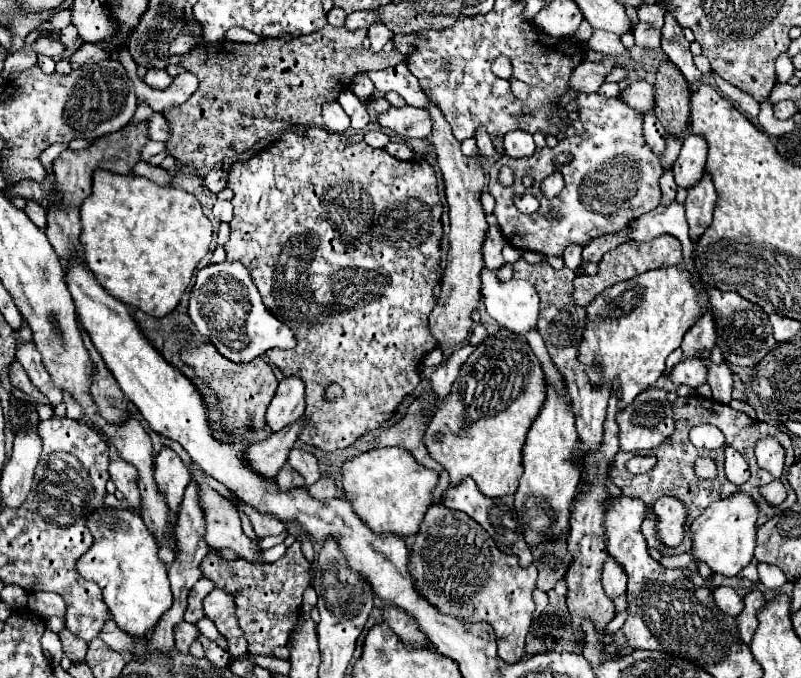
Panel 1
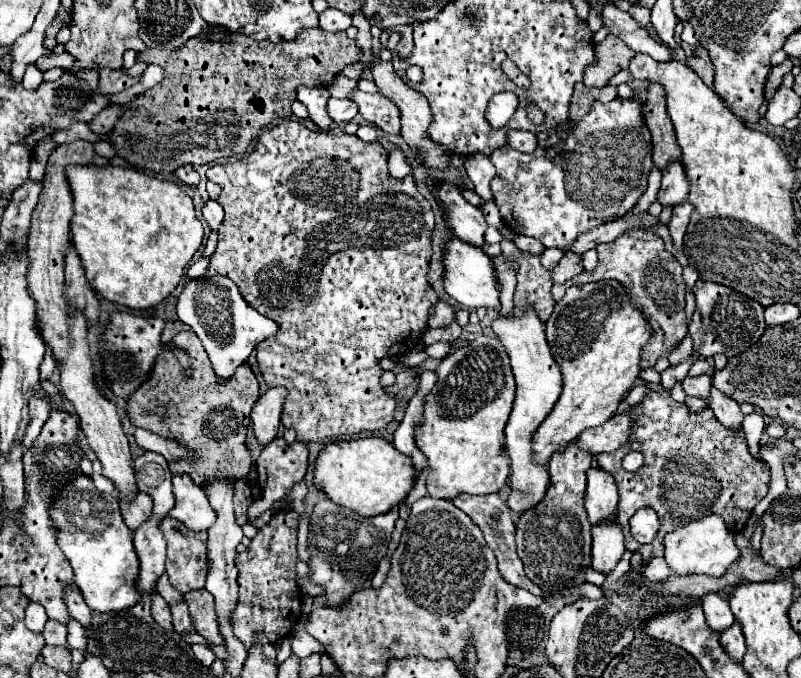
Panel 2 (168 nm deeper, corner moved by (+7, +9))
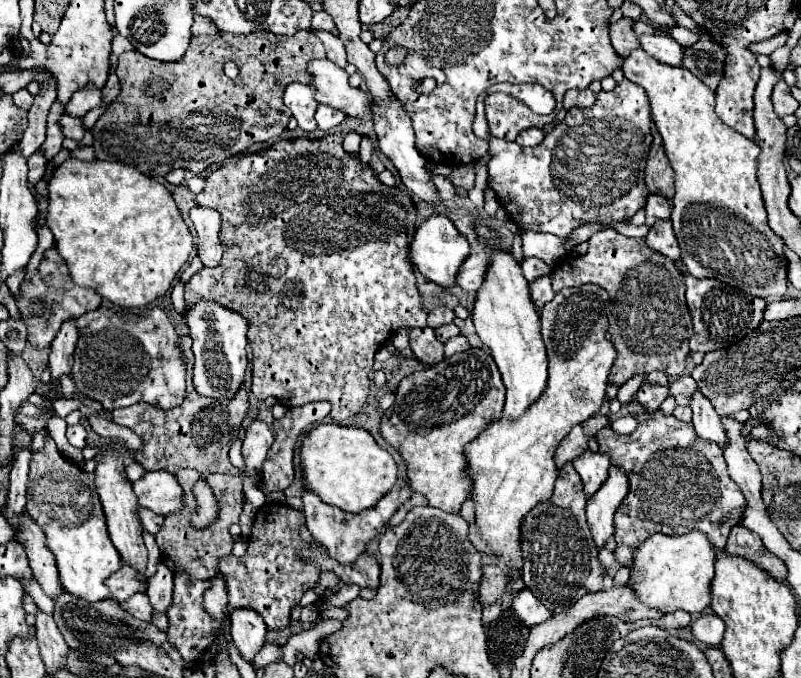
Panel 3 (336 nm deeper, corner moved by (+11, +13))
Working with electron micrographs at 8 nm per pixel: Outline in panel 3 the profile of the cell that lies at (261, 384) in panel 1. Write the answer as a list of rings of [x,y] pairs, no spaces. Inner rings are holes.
[[[180,337],[178,345],[182,349],[182,357],[188,369],[186,375],[186,399],[182,405],[170,409],[170,411],[162,411],[158,407],[146,405],[146,403],[138,403],[132,407],[122,407],[122,409],[114,409],[112,421],[132,429],[134,433],[138,433],[138,437],[142,437],[144,445],[142,449],[138,449],[136,453],[136,463],[140,463],[146,471],[168,471],[168,473],[176,473],[178,469],[190,467],[200,471],[202,475],[210,475],[210,473],[226,473],[226,475],[240,475],[240,471],[236,467],[232,467],[230,459],[228,459],[228,449],[232,445],[234,439],[238,439],[238,429],[242,425],[242,421],[248,417],[248,393],[244,387],[240,387],[240,391],[236,393],[236,397],[232,401],[218,401],[214,403],[214,399],[206,399],[202,395],[198,395],[198,391],[192,387],[192,375],[190,369],[194,365],[194,355],[192,355],[192,339]]]

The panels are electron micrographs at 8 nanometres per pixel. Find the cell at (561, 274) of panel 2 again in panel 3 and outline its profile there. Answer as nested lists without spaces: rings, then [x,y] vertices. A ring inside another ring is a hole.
[[[538,277],[530,283],[530,299],[534,301],[534,307],[536,307],[536,313],[542,311],[542,307],[554,299],[554,291],[552,291],[552,285],[550,285],[550,277]]]

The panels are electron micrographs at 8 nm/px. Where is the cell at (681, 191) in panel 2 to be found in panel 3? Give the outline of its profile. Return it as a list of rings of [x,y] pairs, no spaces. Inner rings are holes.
[[[650,195],[644,209],[646,209],[646,225],[652,227],[658,219],[670,219],[672,203],[662,195]]]

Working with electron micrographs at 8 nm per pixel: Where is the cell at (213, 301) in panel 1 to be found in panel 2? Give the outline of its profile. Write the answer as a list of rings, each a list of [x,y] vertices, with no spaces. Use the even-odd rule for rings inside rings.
[[[214,275],[212,279],[188,279],[178,297],[176,311],[180,321],[190,325],[190,329],[200,337],[220,379],[230,377],[236,367],[250,357],[260,341],[278,333],[278,325],[246,305],[246,299],[226,275]]]

